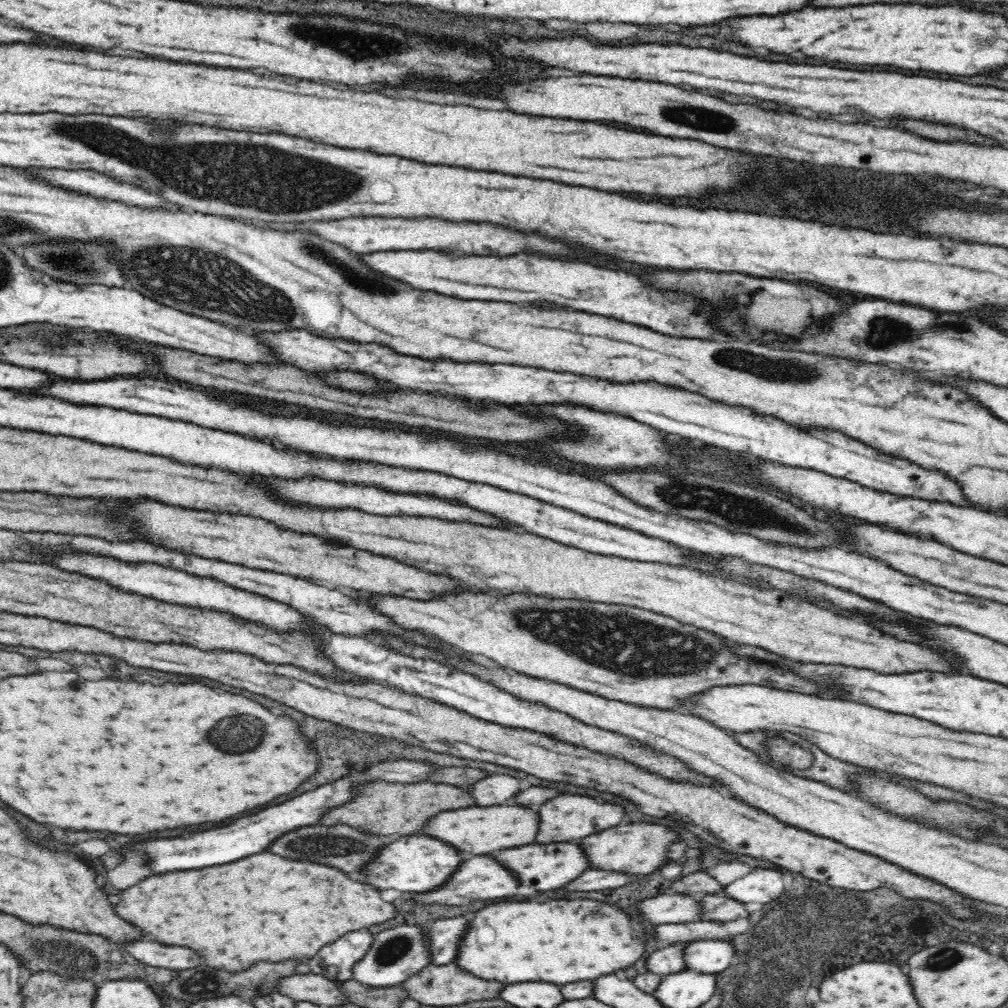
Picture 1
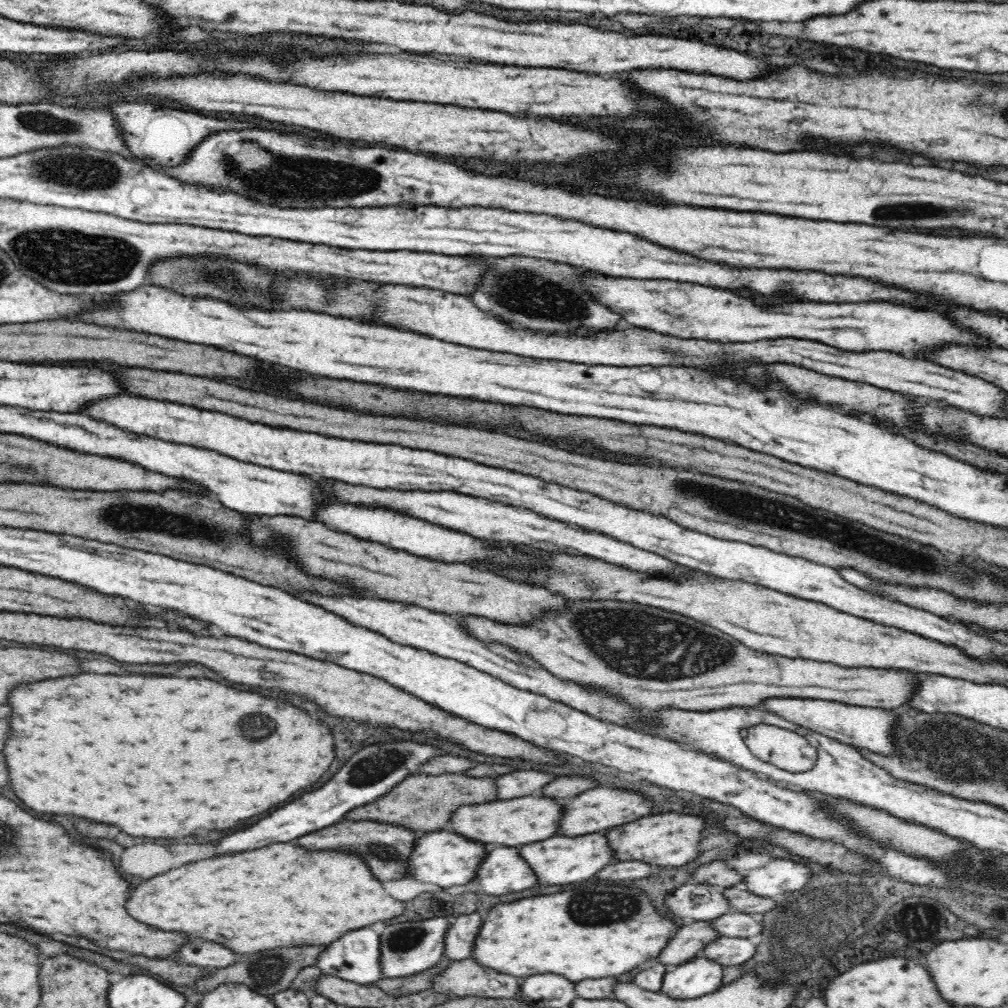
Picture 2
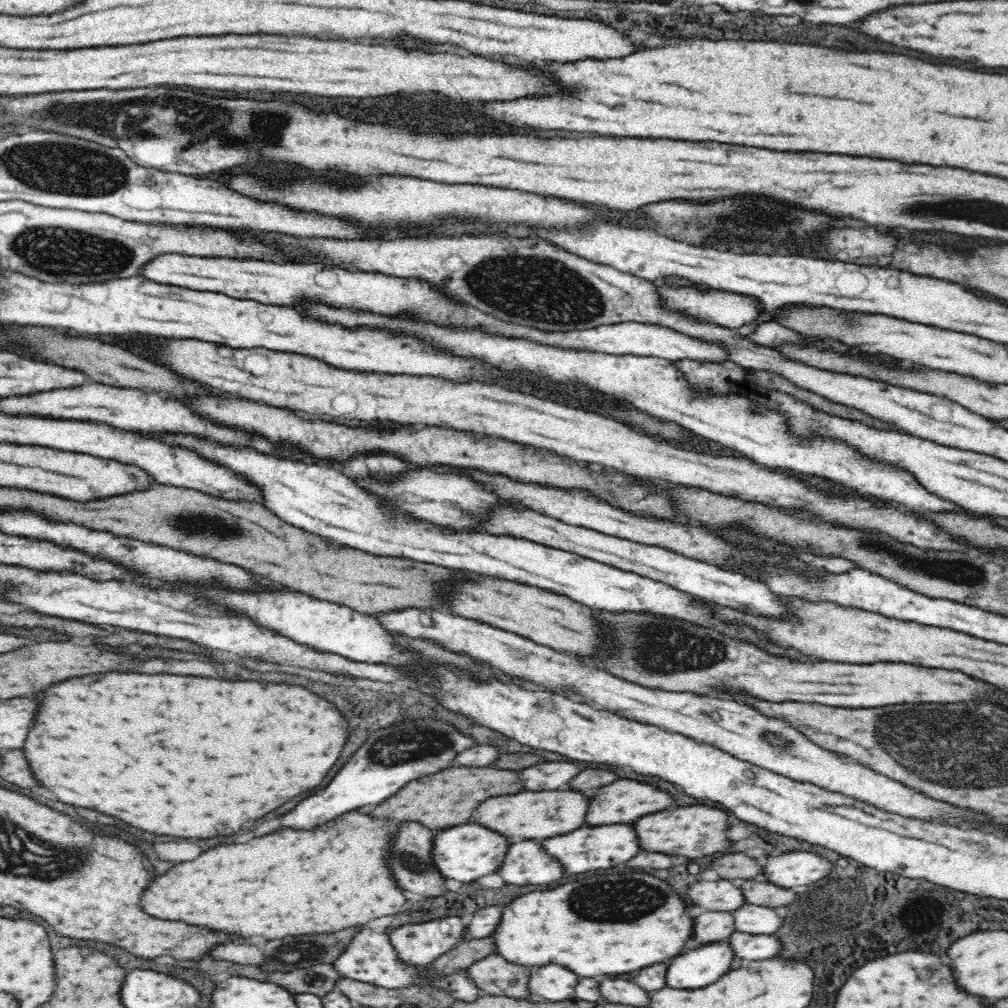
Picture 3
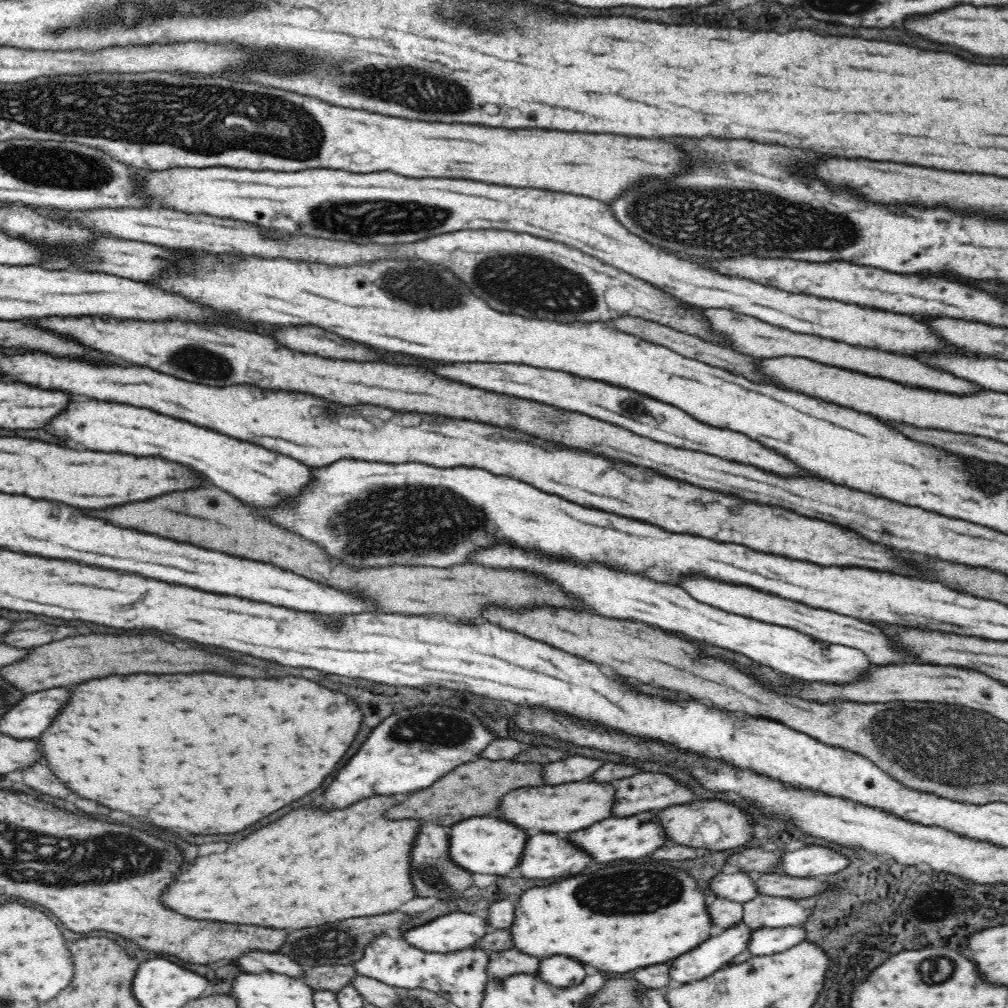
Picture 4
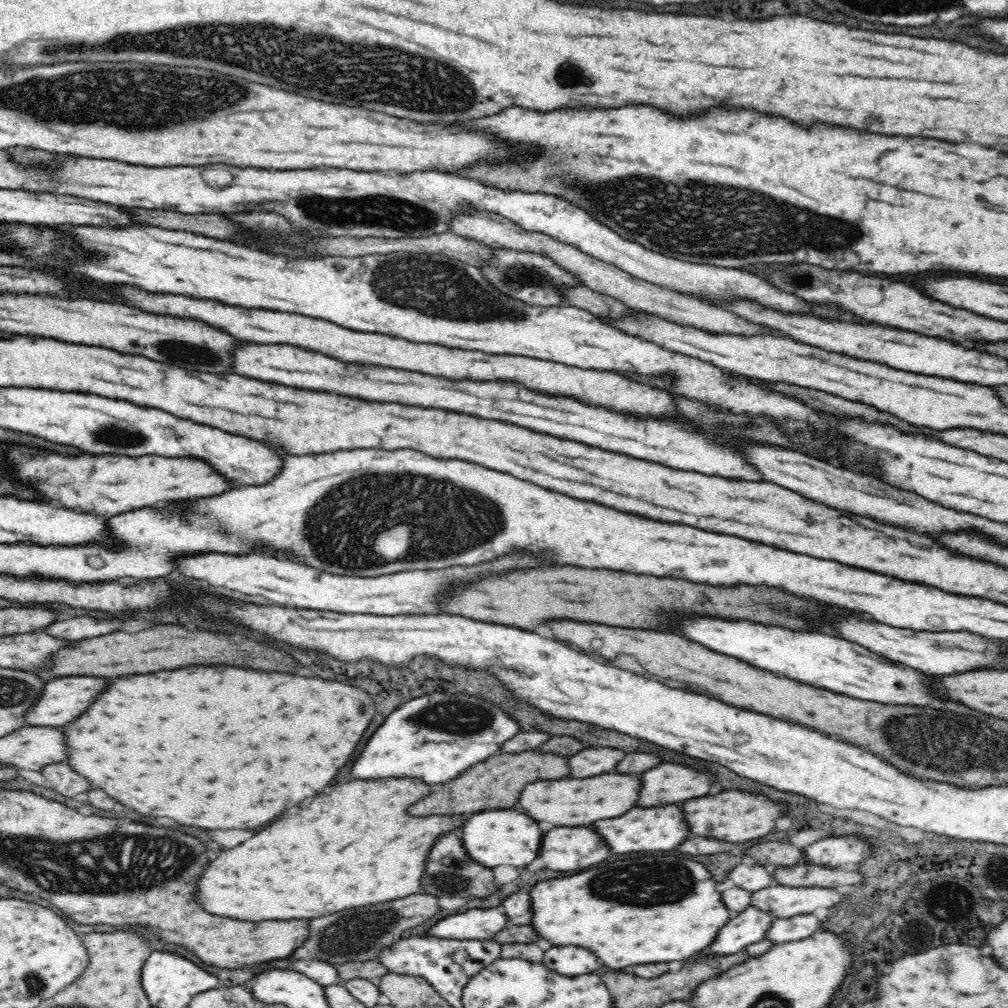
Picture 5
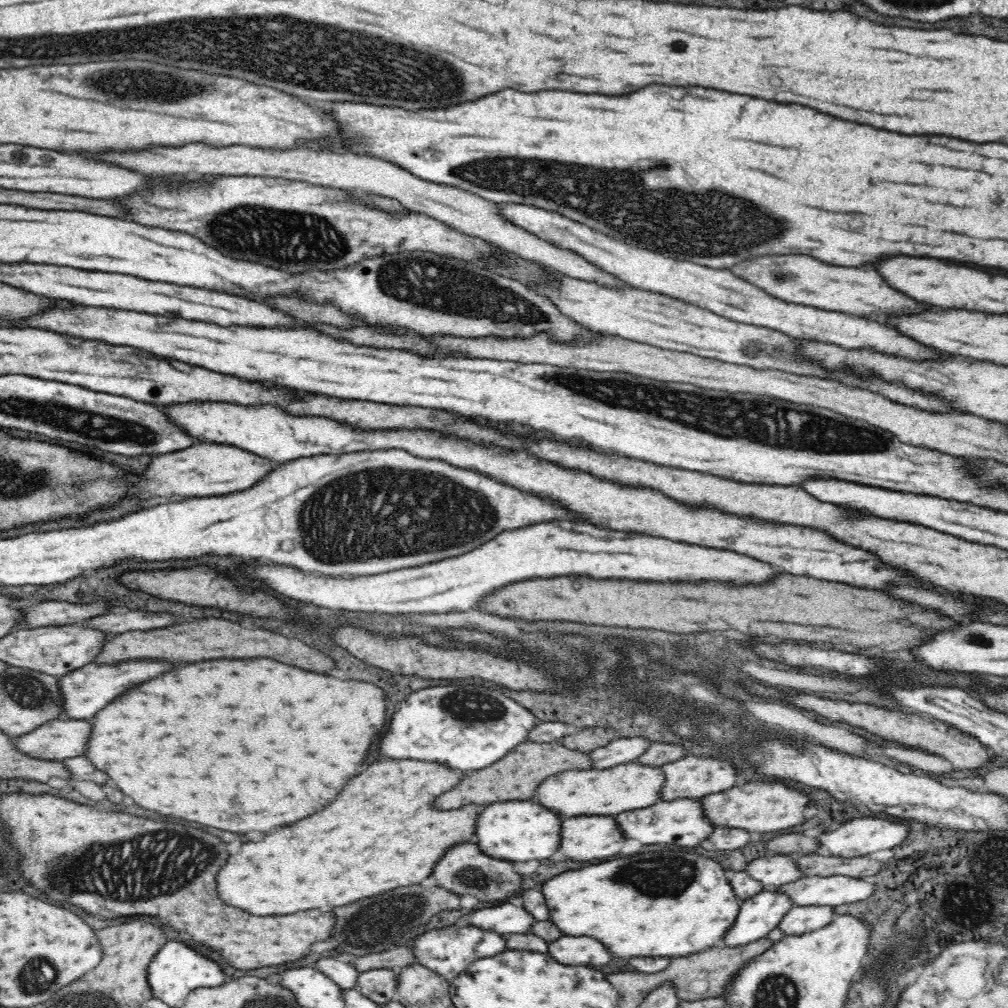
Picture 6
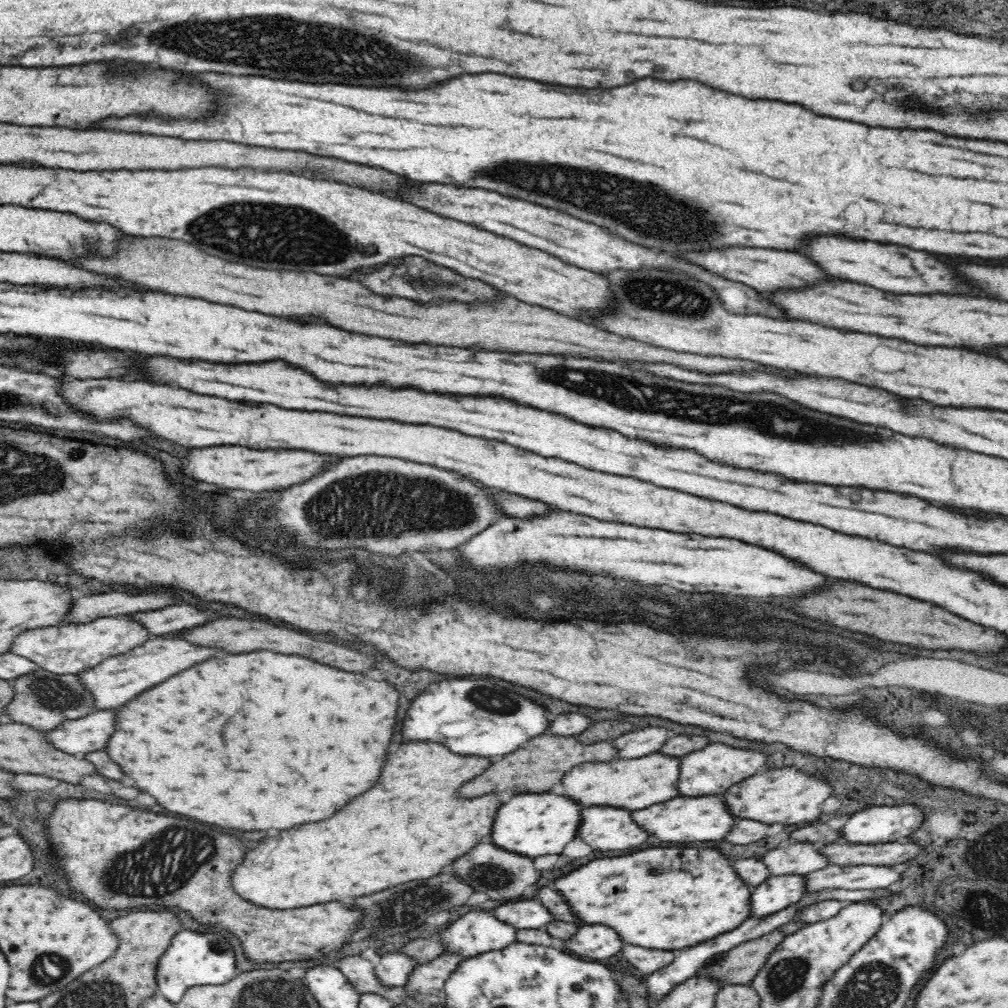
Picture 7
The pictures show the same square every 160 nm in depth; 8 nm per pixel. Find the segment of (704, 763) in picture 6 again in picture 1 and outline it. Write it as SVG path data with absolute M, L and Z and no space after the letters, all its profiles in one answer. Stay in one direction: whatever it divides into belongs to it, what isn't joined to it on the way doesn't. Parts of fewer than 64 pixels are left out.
M556 796L540 806L540 830L536 836L536 842L570 842L578 838L586 838L590 834L602 832L610 826L620 824L620 806L618 804L606 804L606 802L594 802L594 798L588 796Z

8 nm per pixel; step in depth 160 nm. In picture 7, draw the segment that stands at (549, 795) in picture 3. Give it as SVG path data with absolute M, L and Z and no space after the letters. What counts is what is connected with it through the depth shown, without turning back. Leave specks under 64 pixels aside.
M652 753L642 758L614 760L614 762L588 762L574 766L566 776L562 794L568 794L574 802L582 806L616 806L626 810L642 810L652 804L666 802L678 796L679 757L670 757L662 753Z

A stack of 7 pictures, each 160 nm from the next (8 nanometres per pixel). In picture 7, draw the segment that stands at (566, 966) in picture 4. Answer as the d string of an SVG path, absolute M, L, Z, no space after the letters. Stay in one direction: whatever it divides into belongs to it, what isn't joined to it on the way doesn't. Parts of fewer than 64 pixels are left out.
M582 926L574 936L555 945L569 955L600 962L618 954L622 949L622 940L608 926Z

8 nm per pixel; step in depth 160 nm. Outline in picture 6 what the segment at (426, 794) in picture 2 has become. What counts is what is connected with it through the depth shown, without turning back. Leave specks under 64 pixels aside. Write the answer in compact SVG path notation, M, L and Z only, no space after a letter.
M524 741L516 750L508 752L504 758L500 758L500 762L494 762L492 766L484 768L484 770L476 770L472 776L466 776L458 786L454 786L452 790L440 794L440 798L436 798L436 810L454 810L466 804L480 804L484 806L486 802L508 802L508 800L528 800L534 796L538 784L558 772L564 770L588 770L590 762L584 756L582 762L582 754L578 754L575 750L564 748L560 744L536 743Z

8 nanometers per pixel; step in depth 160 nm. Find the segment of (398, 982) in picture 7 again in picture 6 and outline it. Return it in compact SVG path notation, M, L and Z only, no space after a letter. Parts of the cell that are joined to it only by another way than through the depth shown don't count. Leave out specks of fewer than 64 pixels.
M376 969L359 973L355 988L368 999L383 1005L396 1000L396 971L390 969Z

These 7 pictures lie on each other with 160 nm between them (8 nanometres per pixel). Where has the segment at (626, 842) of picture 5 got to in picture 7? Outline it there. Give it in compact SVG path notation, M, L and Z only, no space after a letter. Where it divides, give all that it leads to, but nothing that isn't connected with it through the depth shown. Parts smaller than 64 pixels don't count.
M676 796L658 806L636 810L632 812L632 818L638 826L644 826L644 830L648 830L648 834L658 838L660 842L719 841L734 826L732 814L728 814L724 802L718 796L700 796L700 798Z

